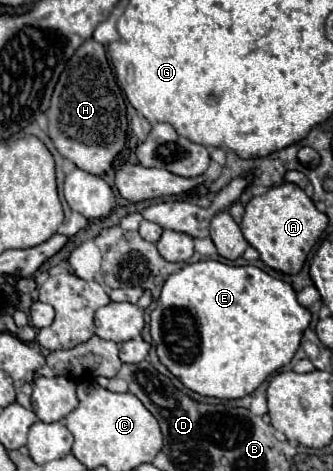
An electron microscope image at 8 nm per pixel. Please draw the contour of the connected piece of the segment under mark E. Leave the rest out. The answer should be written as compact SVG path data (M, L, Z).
M201 260L183 266L165 280L149 324L159 362L173 376L201 396L233 400L251 394L273 372L291 362L309 322L311 312L297 302L295 290L287 282L269 276L257 266L231 266L217 260Z

